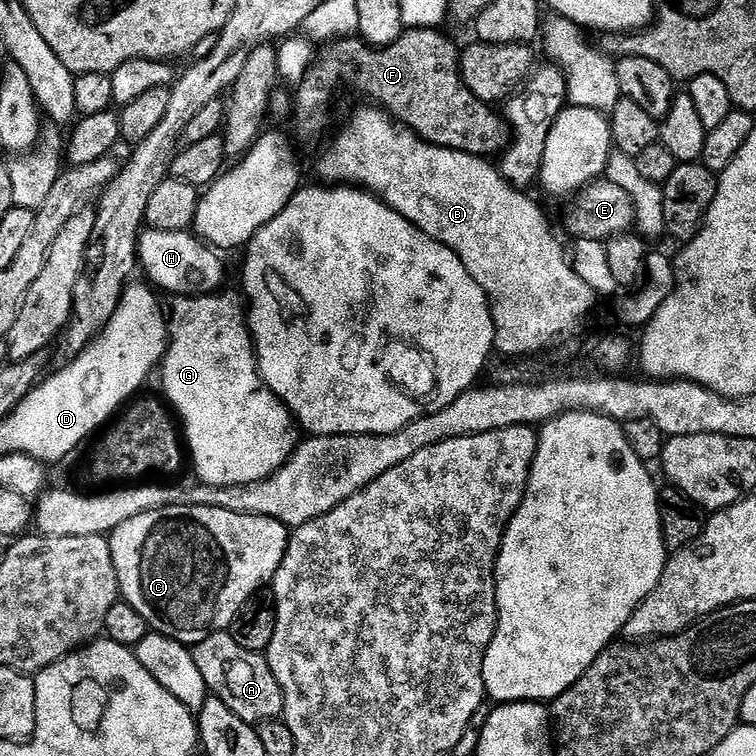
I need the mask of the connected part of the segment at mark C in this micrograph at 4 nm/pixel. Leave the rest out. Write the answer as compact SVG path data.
M175 504L162 510L150 510L146 514L138 514L138 518L130 518L130 522L122 522L122 526L118 526L108 536L108 545L110 554L114 558L114 568L118 574L123 603L134 606L134 610L138 610L138 614L142 614L142 618L146 618L151 631L161 632L164 636L191 646L210 638L215 632L231 629L232 623L238 618L240 609L246 606L246 602L265 586L271 585L272 579L276 577L278 566L282 566L282 558L288 549L289 539L290 529L274 518L234 514L230 510L222 510L214 506Z

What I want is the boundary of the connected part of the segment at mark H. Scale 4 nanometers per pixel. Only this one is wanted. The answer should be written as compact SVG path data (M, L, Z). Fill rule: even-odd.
M157 228L141 231L138 249L139 267L142 272L144 268L145 274L149 276L147 279L161 293L172 292L173 297L211 296L219 293L225 287L224 264L219 256L221 253L211 252L199 239L203 240L191 231L163 232Z

